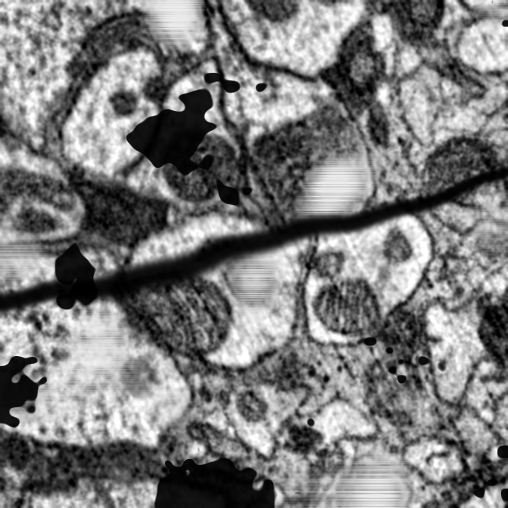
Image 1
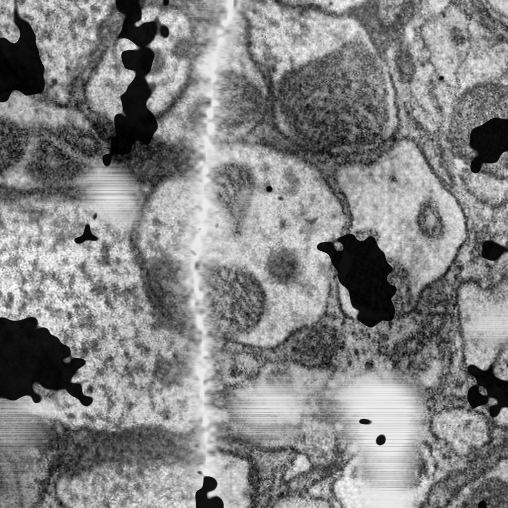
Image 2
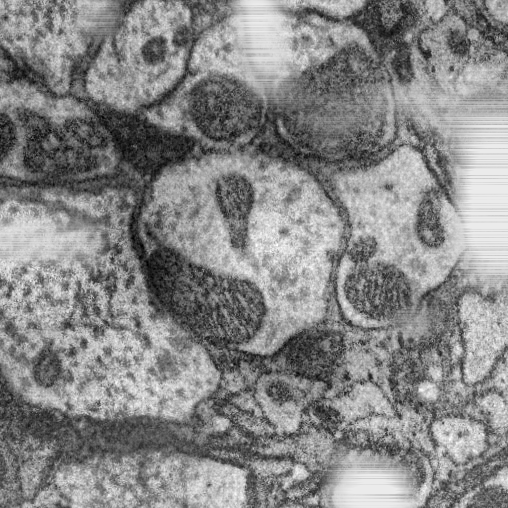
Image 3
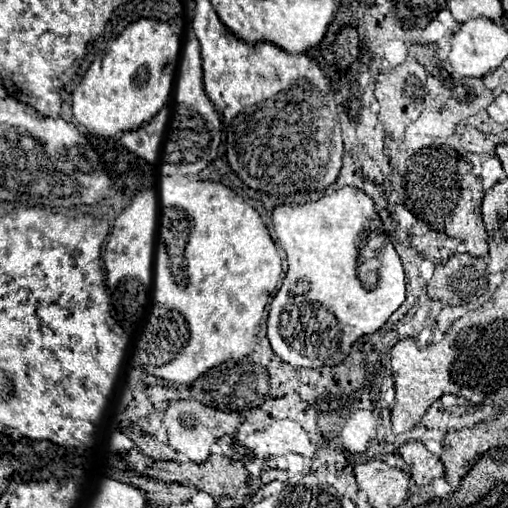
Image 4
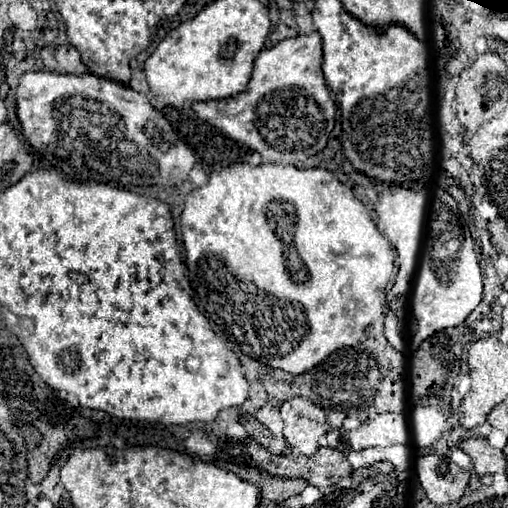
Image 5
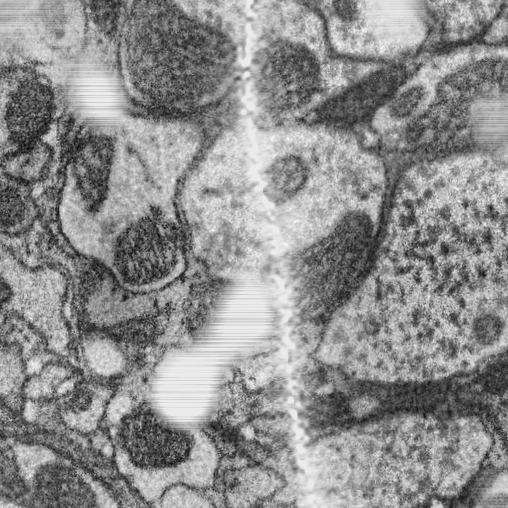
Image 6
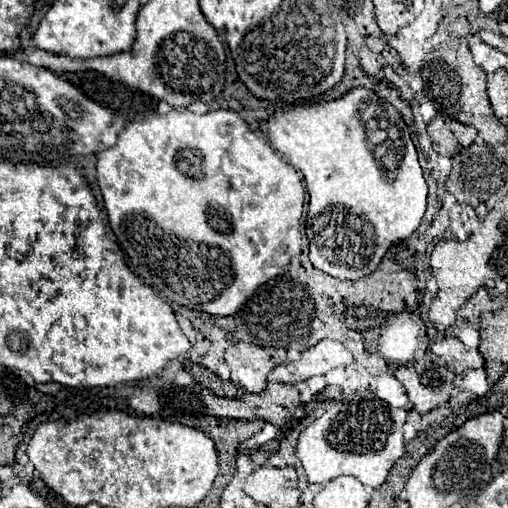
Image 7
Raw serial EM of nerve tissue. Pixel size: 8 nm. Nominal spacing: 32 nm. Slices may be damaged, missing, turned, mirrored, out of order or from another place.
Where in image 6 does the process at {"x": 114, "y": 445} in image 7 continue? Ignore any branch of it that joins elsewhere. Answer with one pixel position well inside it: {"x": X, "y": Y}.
{"x": 392, "y": 463}

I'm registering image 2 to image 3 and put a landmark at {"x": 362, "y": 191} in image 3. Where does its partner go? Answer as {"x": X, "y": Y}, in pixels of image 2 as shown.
{"x": 362, "y": 182}

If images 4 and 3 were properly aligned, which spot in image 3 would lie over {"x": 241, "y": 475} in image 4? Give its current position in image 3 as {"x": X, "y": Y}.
{"x": 328, "y": 441}

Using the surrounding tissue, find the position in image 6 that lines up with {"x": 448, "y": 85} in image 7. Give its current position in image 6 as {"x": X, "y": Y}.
{"x": 24, "y": 111}

